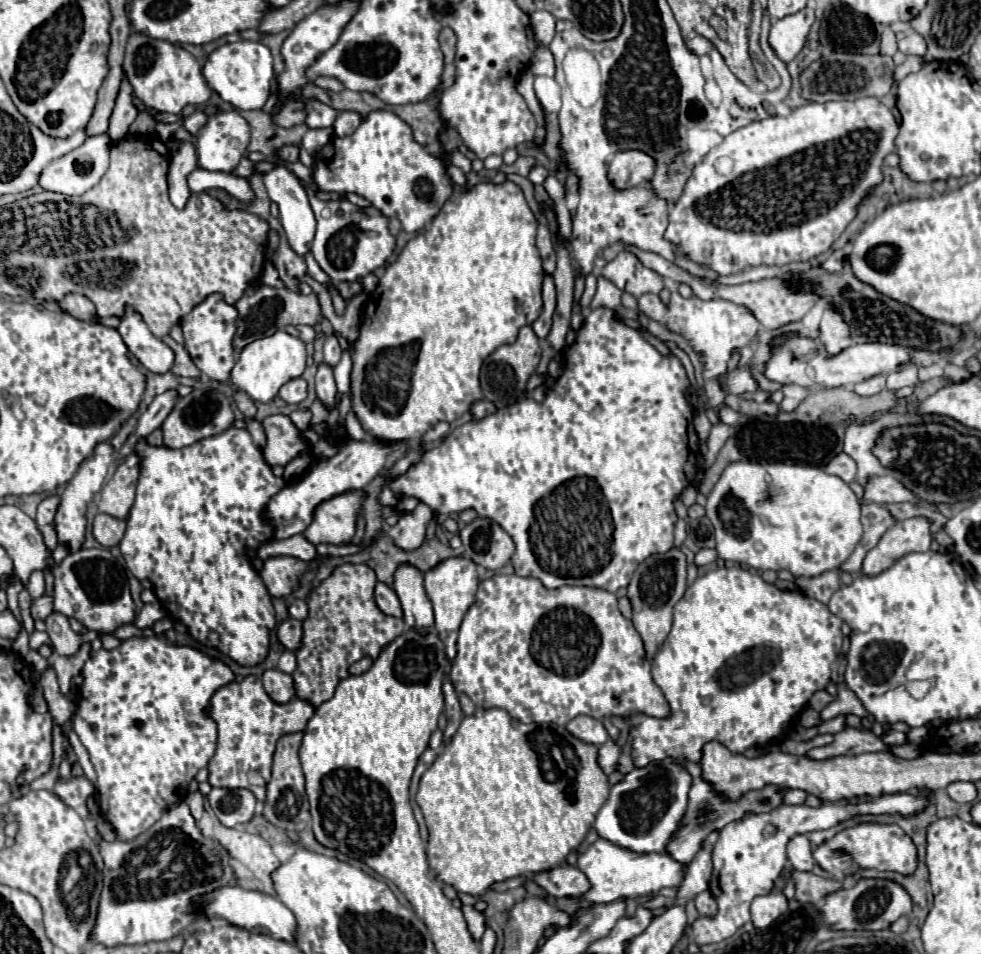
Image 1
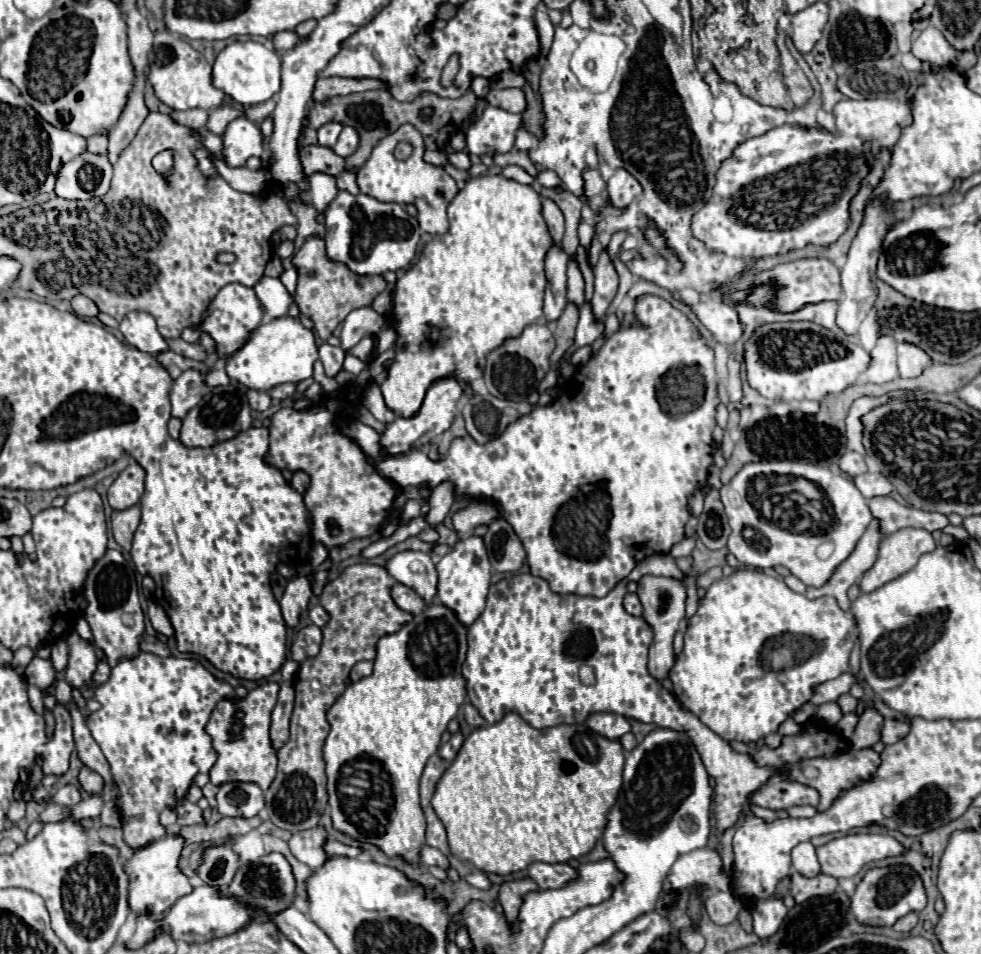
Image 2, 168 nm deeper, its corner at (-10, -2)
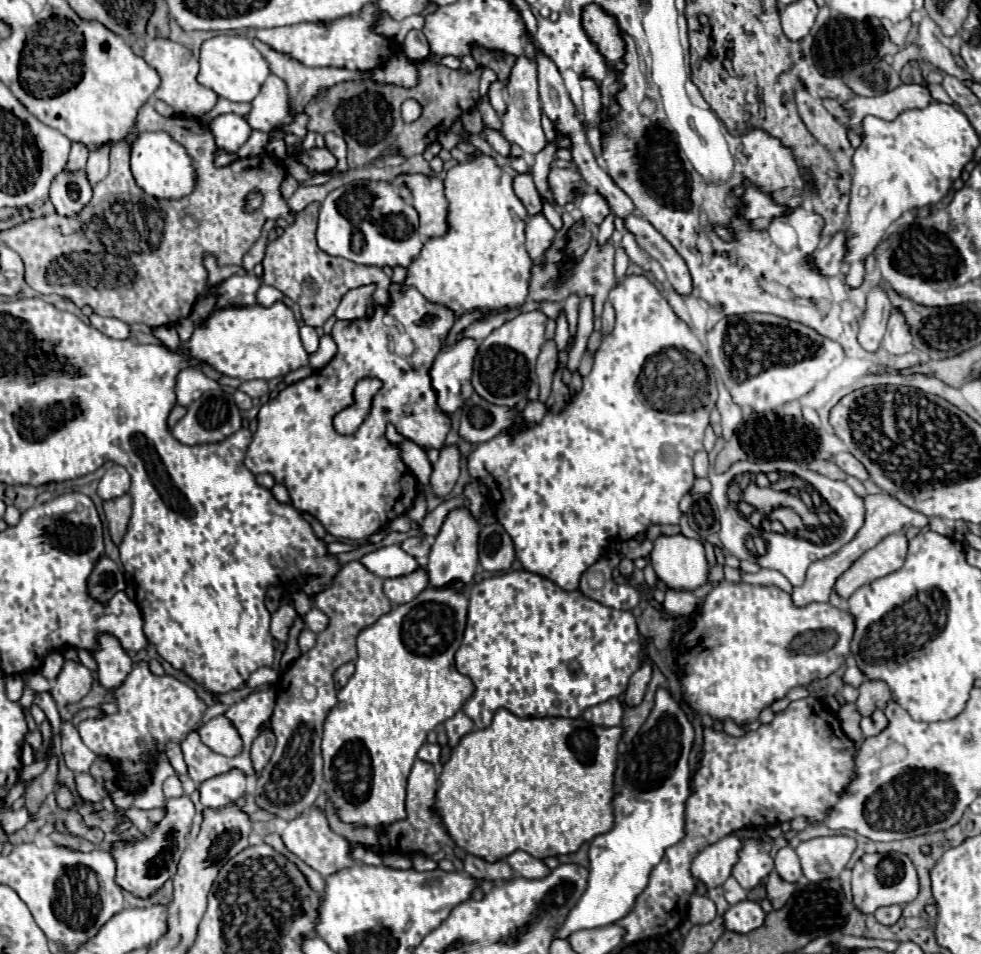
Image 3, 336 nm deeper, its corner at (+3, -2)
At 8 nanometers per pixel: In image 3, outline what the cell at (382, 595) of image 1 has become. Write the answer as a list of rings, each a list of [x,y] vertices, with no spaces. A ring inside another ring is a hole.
[[[417,569],[411,575],[405,577],[397,577],[397,579],[385,579],[383,591],[387,595],[387,599],[393,605],[405,605],[409,601],[413,601],[423,589],[427,589],[429,581],[423,569]]]

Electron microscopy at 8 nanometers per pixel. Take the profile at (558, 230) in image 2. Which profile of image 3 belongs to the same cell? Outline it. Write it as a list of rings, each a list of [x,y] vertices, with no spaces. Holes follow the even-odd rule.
[[[531,173],[529,175],[515,175],[513,179],[513,189],[517,193],[517,197],[523,201],[525,209],[529,211],[529,215],[539,215],[543,213],[543,201],[533,185]]]

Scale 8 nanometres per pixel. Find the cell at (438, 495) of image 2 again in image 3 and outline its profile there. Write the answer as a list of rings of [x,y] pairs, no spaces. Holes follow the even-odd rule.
[[[443,447],[437,463],[433,463],[429,487],[435,497],[447,497],[459,477],[459,451],[455,447]]]

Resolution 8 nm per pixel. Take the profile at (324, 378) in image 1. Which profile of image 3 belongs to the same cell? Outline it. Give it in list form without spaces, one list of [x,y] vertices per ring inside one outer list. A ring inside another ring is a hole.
[[[307,325],[301,327],[301,341],[303,341],[303,347],[305,347],[305,351],[309,355],[313,355],[317,351],[317,347],[319,347],[319,337],[317,337],[313,327],[307,327]]]

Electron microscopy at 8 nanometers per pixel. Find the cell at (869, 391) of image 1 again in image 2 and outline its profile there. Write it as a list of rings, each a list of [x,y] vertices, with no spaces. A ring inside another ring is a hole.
[[[880,335],[870,351],[868,379],[872,383],[886,383],[898,377],[896,367],[896,341],[892,335]]]

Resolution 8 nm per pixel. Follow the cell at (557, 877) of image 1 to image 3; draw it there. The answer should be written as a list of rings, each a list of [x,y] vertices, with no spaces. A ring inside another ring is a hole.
[[[515,851],[513,855],[507,857],[507,863],[513,867],[513,871],[519,877],[525,879],[543,879],[549,875],[549,867],[525,851]]]

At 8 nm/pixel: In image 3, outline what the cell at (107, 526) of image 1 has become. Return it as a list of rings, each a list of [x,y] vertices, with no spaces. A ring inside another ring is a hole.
[[[123,495],[123,497],[117,497],[117,499],[105,501],[103,511],[105,511],[105,517],[107,517],[107,527],[109,527],[111,541],[115,545],[119,545],[123,535],[125,535],[129,517],[131,517],[131,497]]]

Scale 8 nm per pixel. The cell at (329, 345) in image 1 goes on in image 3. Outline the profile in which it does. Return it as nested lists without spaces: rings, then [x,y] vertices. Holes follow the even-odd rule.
[[[367,285],[367,287],[357,287],[357,289],[351,289],[339,303],[337,311],[335,311],[335,317],[339,321],[347,321],[347,323],[353,323],[357,319],[361,319],[365,315],[365,307],[367,303],[371,303],[371,293],[373,293],[375,285]]]

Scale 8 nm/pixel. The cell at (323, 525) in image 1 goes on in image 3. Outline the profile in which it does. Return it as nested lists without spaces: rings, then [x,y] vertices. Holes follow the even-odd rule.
[[[399,283],[399,285],[391,285],[391,287],[389,287],[389,293],[391,293],[391,301],[393,301],[391,313],[395,315],[397,323],[403,325],[403,329],[401,329],[401,331],[393,331],[393,333],[387,331],[387,327],[385,327],[385,323],[383,323],[383,313],[379,313],[379,307],[377,307],[377,313],[373,315],[373,319],[359,319],[359,321],[353,321],[351,325],[349,325],[347,321],[337,321],[335,327],[333,327],[333,339],[335,339],[339,351],[337,351],[337,355],[333,357],[333,361],[329,361],[323,369],[315,371],[315,373],[309,375],[307,379],[289,385],[289,387],[283,389],[275,399],[267,401],[267,403],[261,407],[261,411],[259,411],[259,415],[257,415],[259,427],[257,427],[257,433],[253,435],[253,441],[251,441],[251,445],[249,445],[249,449],[247,449],[247,455],[245,455],[245,467],[247,467],[251,473],[255,473],[255,475],[259,475],[259,473],[271,473],[271,475],[275,477],[277,483],[283,483],[283,485],[287,487],[289,497],[291,497],[291,503],[293,503],[293,507],[295,507],[297,511],[313,515],[313,517],[325,527],[327,533],[331,533],[333,537],[339,537],[339,539],[351,539],[351,541],[363,541],[363,539],[367,539],[369,535],[373,535],[375,531],[379,531],[385,523],[393,521],[397,515],[407,513],[407,511],[411,509],[415,497],[417,497],[417,491],[415,491],[415,483],[417,483],[417,481],[415,481],[413,473],[403,465],[403,461],[401,461],[401,457],[399,457],[399,449],[395,449],[395,447],[393,447],[391,443],[387,443],[387,439],[385,439],[385,425],[387,425],[387,423],[395,423],[397,431],[399,431],[401,435],[405,435],[407,439],[415,441],[419,447],[435,447],[435,449],[441,449],[441,447],[443,447],[443,441],[445,441],[445,435],[447,435],[447,431],[449,431],[449,417],[443,415],[443,413],[437,409],[437,405],[435,405],[435,391],[431,389],[431,379],[429,379],[429,373],[427,373],[427,371],[429,371],[429,367],[431,367],[433,357],[441,351],[441,345],[443,345],[443,341],[445,341],[449,329],[451,329],[453,323],[455,323],[455,317],[453,317],[453,313],[451,313],[449,309],[445,309],[445,307],[441,307],[441,305],[435,305],[435,303],[429,303],[429,301],[427,301],[417,289],[413,289],[413,287],[405,287],[405,285]],[[367,377],[377,377],[377,379],[381,379],[381,381],[383,381],[383,387],[381,387],[379,393],[373,397],[369,415],[367,415],[365,421],[359,425],[359,429],[357,429],[355,433],[351,433],[351,435],[341,435],[341,433],[337,433],[335,427],[333,427],[333,417],[335,417],[337,413],[341,413],[343,409],[347,409],[347,407],[351,407],[351,405],[355,403],[353,389],[355,389],[355,385],[357,385],[359,379],[367,379]]]

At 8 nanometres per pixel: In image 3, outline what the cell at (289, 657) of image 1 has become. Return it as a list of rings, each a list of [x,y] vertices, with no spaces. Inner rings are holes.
[[[261,667],[257,669],[249,679],[247,679],[247,685],[249,687],[259,687],[259,685],[273,685],[279,677],[279,669],[275,667]]]

